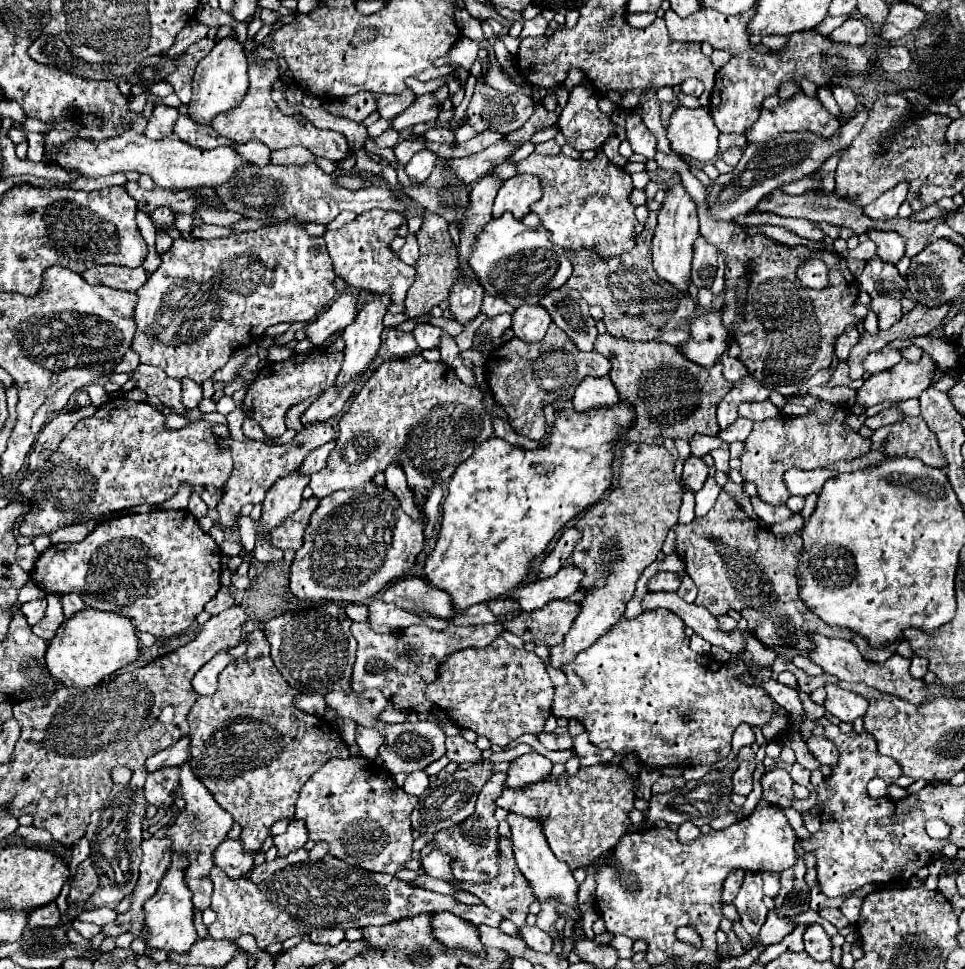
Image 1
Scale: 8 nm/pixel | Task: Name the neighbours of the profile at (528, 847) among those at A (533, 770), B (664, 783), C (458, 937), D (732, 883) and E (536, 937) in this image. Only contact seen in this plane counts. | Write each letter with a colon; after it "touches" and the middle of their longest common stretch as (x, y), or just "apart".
A: apart
B: apart
C: apart
D: apart
E: apart

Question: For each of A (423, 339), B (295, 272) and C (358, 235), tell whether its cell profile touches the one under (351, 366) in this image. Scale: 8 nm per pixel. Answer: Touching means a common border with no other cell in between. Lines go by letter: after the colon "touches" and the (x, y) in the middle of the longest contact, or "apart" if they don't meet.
A: apart
B: apart
C: touches (381, 293)

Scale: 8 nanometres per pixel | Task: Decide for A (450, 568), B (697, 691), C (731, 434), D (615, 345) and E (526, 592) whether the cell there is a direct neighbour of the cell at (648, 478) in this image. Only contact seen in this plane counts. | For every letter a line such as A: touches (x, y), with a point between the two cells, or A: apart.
A: touches (602, 496)
B: touches (589, 645)
C: apart
D: touches (644, 443)
E: touches (583, 572)

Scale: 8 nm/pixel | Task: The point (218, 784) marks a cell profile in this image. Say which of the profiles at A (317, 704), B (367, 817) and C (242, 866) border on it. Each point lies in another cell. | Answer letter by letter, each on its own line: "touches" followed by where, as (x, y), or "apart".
A: touches (303, 709)
B: touches (312, 775)
C: touches (243, 847)

